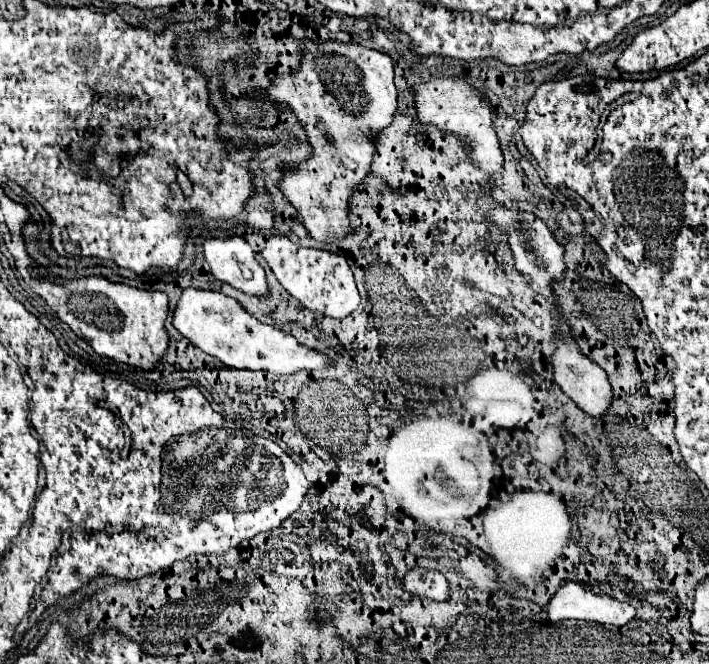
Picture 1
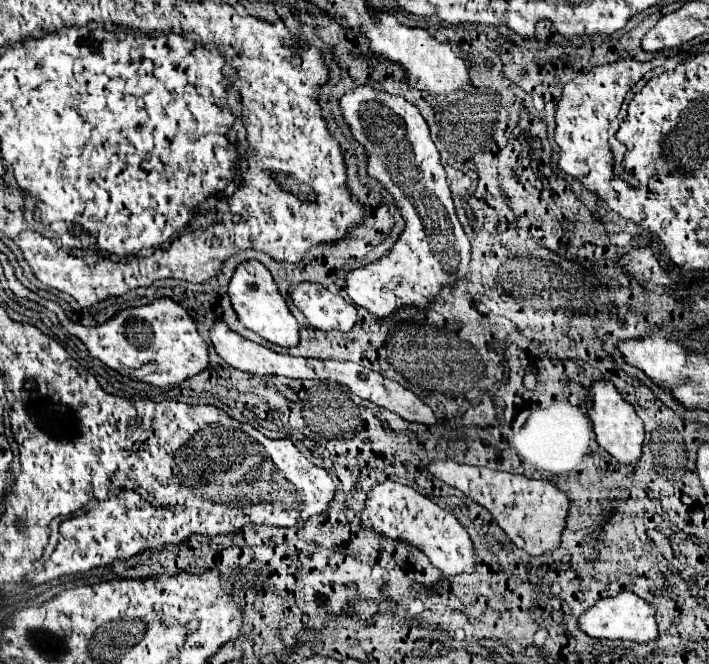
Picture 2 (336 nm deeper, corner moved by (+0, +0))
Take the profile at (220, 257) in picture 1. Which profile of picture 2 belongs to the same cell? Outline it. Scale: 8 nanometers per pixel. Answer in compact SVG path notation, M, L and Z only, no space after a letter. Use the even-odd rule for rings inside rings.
M246 261L240 263L230 287L228 287L228 295L232 299L232 307L238 315L238 319L254 333L258 333L260 337L264 337L266 341L280 345L280 347L296 347L300 343L300 335L298 335L298 321L296 317L290 313L286 299L280 295L278 285L274 283L270 271L258 263L258 261Z

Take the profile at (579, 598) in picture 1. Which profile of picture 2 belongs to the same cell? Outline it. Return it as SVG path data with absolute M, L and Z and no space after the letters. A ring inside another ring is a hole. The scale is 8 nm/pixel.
M622 591L616 597L600 599L580 615L580 629L598 639L626 639L634 643L650 643L658 639L658 625L656 625L656 607L630 591Z

